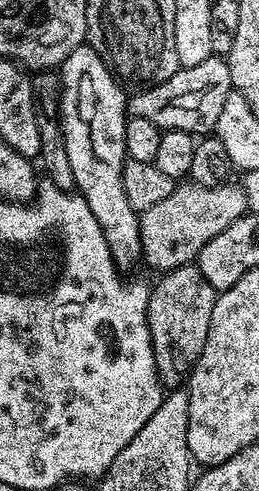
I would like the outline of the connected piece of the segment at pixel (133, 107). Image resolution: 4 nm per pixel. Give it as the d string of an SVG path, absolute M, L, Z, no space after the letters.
M223 56L207 57L198 67L177 68L170 79L149 89L133 92L127 98L126 108L133 117L150 119L162 131L186 131L193 135L208 135L215 130L218 114L226 103L226 95L233 93L230 67Z

